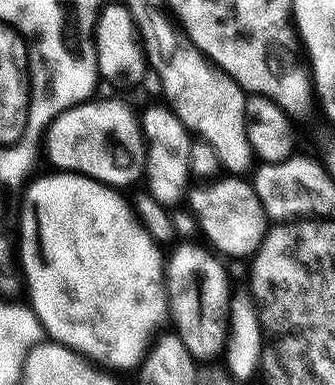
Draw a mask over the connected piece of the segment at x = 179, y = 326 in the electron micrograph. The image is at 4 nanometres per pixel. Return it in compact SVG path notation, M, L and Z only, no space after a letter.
M182 244L171 256L169 253L164 264L164 275L168 316L172 324L174 320L173 331L182 339L184 346L188 346L195 361L213 361L210 359L225 349L228 335L232 280L227 275L225 263L209 247Z

